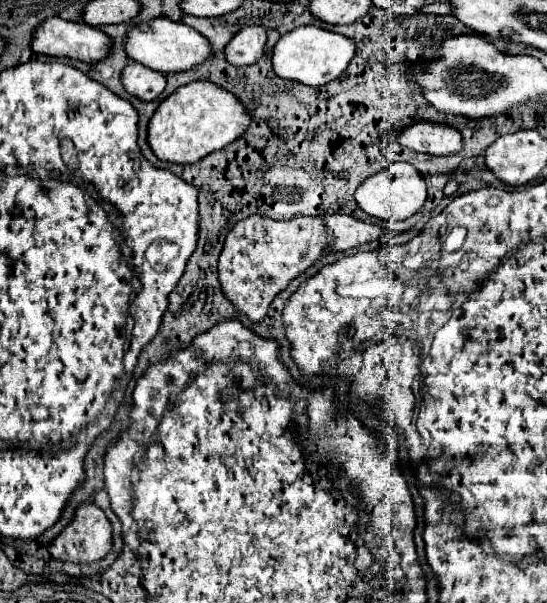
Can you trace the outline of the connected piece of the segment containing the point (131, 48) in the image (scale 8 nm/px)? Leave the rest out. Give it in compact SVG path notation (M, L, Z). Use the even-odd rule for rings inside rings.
M153 18L149 22L131 26L127 30L127 40L125 40L123 48L125 48L125 54L129 60L145 64L147 68L163 72L163 74L191 70L193 66L211 58L211 46L199 32L195 32L193 28L189 28L181 22L173 22L169 18Z

